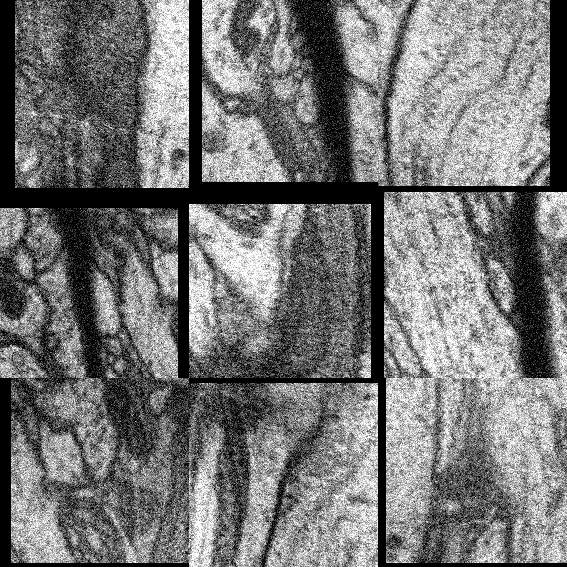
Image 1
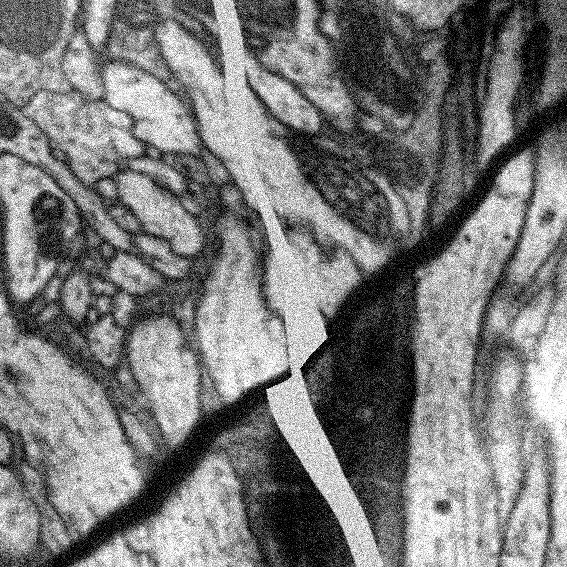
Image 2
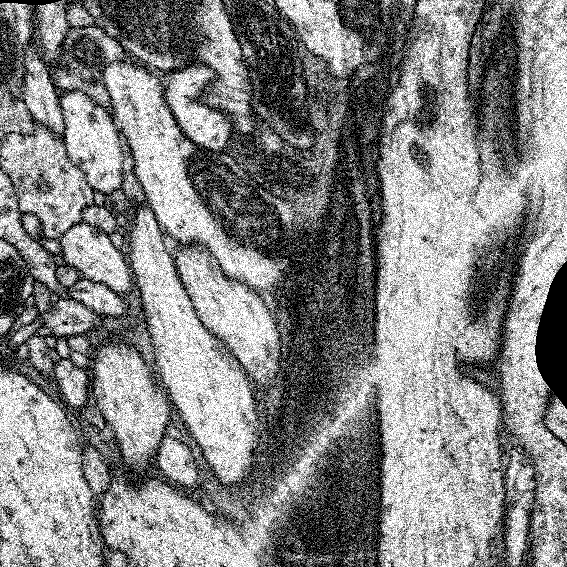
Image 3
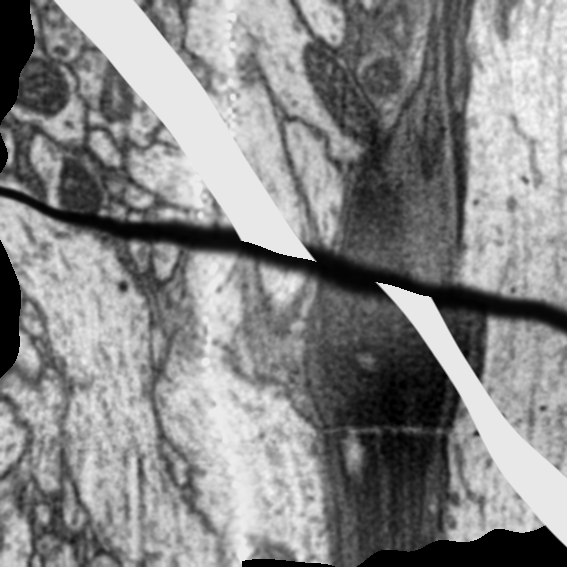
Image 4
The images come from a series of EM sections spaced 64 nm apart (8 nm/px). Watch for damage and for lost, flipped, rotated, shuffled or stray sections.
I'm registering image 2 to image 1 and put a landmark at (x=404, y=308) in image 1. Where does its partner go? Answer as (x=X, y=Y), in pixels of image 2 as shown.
(x=71, y=516)

